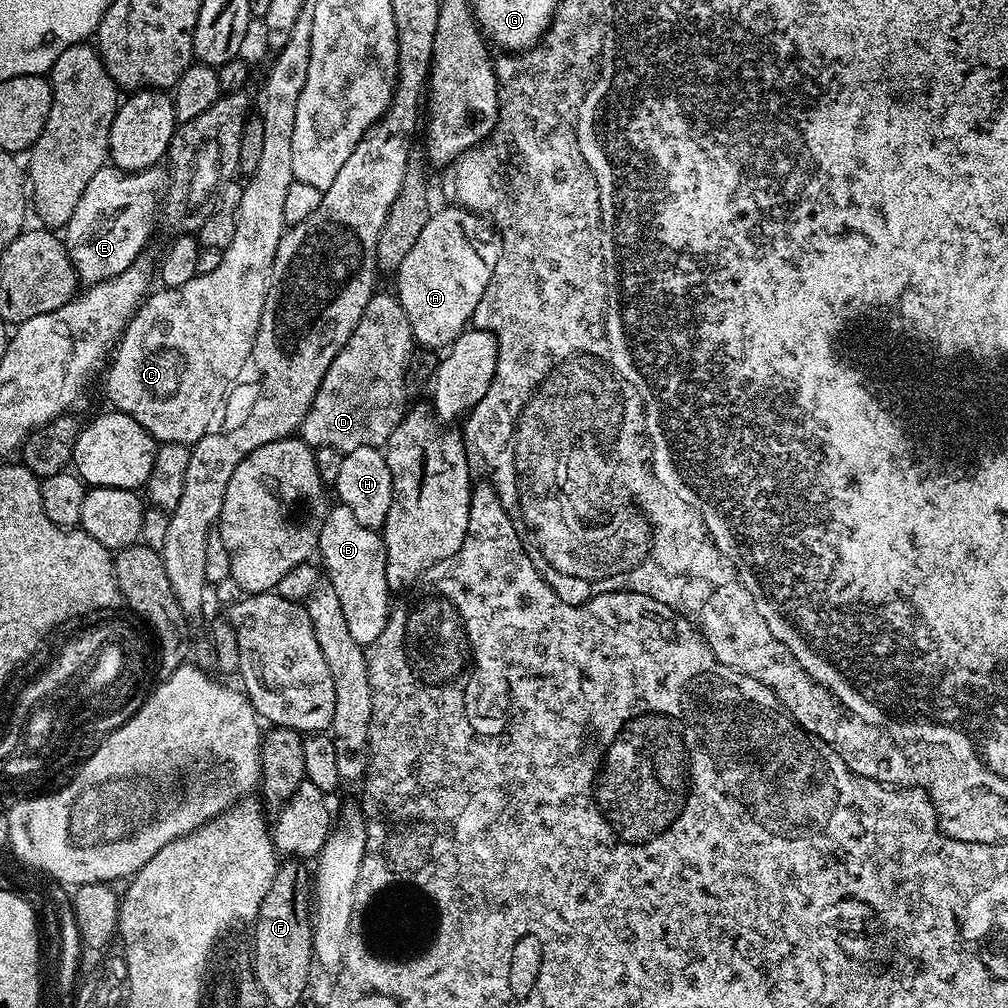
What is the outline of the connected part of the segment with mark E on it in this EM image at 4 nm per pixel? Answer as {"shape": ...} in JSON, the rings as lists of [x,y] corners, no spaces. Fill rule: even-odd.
{"shape":[[[106,166],[102,170],[98,170],[98,174],[94,174],[94,178],[90,178],[90,182],[86,182],[86,190],[82,190],[82,198],[78,198],[78,206],[74,206],[74,214],[70,214],[70,222],[64,225],[62,229],[62,239],[66,250],[72,259],[72,265],[76,271],[79,283],[84,286],[91,286],[109,280],[111,276],[122,274],[122,270],[126,270],[138,257],[145,251],[144,248],[148,244],[148,239],[152,236],[156,224],[158,228],[158,213],[160,212],[160,201],[164,195],[164,191],[168,189],[168,169],[164,166],[154,168],[143,168],[137,172],[124,172],[121,168],[115,166]]]}

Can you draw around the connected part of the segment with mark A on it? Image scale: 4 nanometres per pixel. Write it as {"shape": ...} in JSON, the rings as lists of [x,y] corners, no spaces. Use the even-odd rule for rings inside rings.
{"shape":[[[447,207],[433,211],[426,226],[422,226],[422,234],[418,234],[418,242],[410,246],[410,254],[402,258],[394,273],[394,295],[406,310],[413,341],[433,350],[447,349],[469,327],[500,257],[499,235],[481,213]]]}

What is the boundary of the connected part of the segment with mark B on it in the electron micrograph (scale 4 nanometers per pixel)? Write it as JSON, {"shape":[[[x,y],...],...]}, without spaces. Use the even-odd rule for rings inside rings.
{"shape":[[[345,504],[329,507],[328,517],[320,531],[318,556],[324,559],[323,571],[328,571],[327,583],[334,586],[346,613],[346,623],[354,642],[365,646],[373,644],[386,630],[390,615],[388,609],[388,579],[386,578],[386,546],[384,537],[377,529],[362,526],[358,518]]]}

